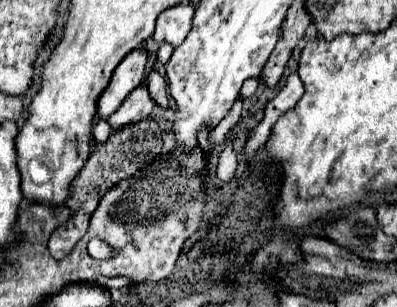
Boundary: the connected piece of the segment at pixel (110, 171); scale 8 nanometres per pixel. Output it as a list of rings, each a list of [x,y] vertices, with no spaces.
[[[147,118],[139,124],[131,124],[123,130],[117,130],[109,136],[105,144],[95,146],[95,152],[89,156],[81,174],[73,180],[69,188],[69,198],[65,206],[71,210],[71,218],[67,224],[57,228],[49,239],[48,249],[55,259],[64,258],[87,232],[89,218],[93,210],[97,208],[101,196],[107,194],[111,188],[115,188],[119,180],[125,180],[125,176],[133,176],[135,172],[143,170],[145,164],[151,164],[161,154],[161,146],[163,146],[161,128],[157,126],[153,118]]]

